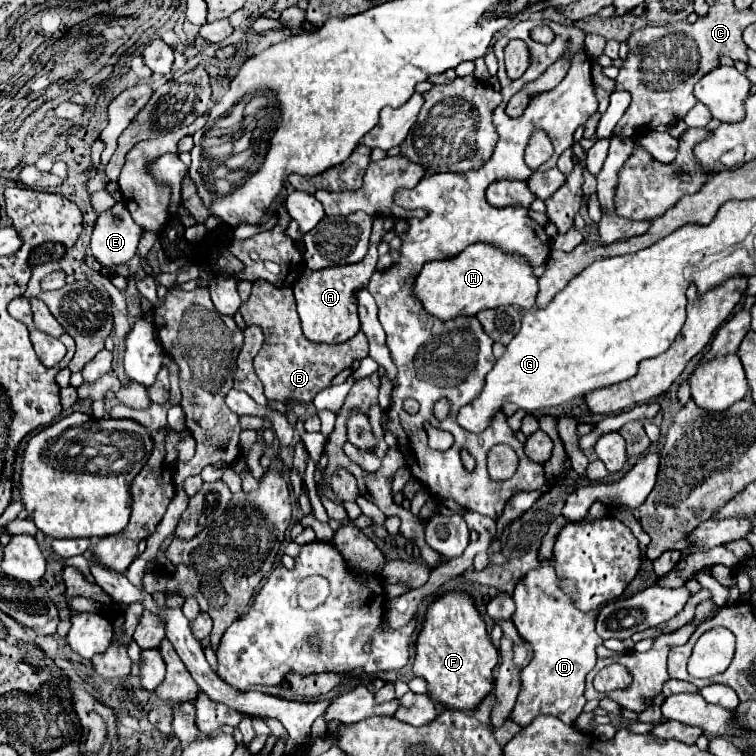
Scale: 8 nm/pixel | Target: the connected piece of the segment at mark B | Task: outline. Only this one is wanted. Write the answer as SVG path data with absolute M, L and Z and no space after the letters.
M256 280L248 302L240 306L240 314L244 316L246 324L254 324L264 330L264 344L254 358L254 370L256 376L262 380L266 398L270 402L308 404L320 390L332 386L332 380L342 370L350 368L354 360L362 360L364 356L368 356L368 342L364 332L358 332L342 344L310 342L302 334L294 294L288 286L276 288L274 284L268 284L268 280Z

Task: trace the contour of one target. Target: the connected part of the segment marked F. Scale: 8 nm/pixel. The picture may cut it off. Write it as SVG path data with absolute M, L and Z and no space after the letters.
M452 590L430 602L414 652L414 674L428 682L430 698L450 710L474 710L494 688L492 670L498 650L490 642L474 596L468 592Z

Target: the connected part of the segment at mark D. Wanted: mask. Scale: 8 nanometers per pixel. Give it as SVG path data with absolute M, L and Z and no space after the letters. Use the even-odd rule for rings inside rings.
M552 558L540 560L538 568L516 584L512 598L516 604L512 622L534 650L532 662L522 670L522 690L512 710L512 720L526 726L536 716L556 716L564 724L572 724L586 702L584 680L596 664L596 646L602 644L594 630L598 610L580 612L576 608L572 598L560 588L560 576L556 576Z

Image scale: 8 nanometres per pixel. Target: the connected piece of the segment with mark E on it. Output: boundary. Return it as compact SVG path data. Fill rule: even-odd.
M116 202L96 220L90 250L102 266L126 264L138 248L140 226L132 220L124 202Z

